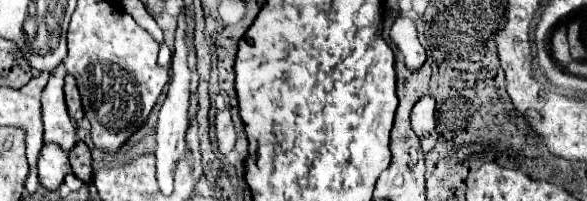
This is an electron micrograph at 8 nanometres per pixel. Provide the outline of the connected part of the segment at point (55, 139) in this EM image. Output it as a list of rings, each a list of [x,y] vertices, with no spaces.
[[[58,64],[42,94],[42,122],[46,143],[60,144],[66,152],[74,148],[74,124],[64,104],[64,64]]]

